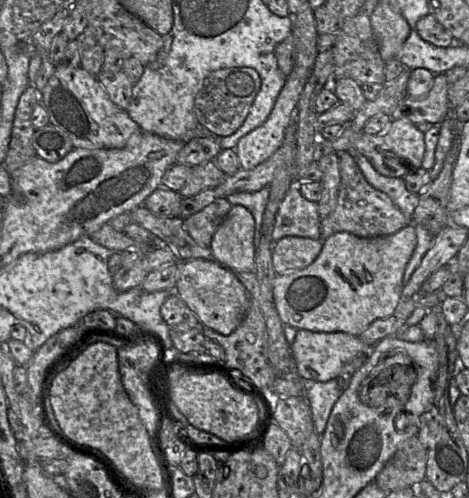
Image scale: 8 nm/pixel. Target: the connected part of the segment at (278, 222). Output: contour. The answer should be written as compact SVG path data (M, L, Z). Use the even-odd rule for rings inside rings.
M293 186L282 200L274 223L274 242L287 237L298 236L320 240L321 218L318 204L304 198L298 186Z

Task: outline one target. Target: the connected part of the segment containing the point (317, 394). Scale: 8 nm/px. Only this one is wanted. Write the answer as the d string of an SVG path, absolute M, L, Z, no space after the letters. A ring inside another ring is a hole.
M336 379L327 382L305 382L305 398L311 411L314 430L321 436L330 412L341 394Z

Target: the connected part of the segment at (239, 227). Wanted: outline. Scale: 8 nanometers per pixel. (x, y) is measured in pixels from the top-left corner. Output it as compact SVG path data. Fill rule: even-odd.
M241 205L232 206L210 243L214 260L234 273L254 272L254 232L250 211Z

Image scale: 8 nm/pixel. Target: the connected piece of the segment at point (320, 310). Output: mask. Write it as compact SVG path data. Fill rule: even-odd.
M413 223L383 237L360 238L348 232L331 235L310 266L276 275L273 300L281 321L296 329L360 336L374 321L394 315L404 288L403 275L416 245Z

